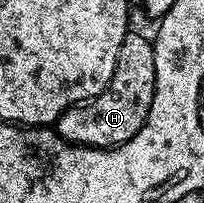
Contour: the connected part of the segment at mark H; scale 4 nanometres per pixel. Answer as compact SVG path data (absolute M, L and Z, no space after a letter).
M135 30L128 31L121 42L121 50L117 54L117 66L113 70L113 78L101 94L84 104L74 104L69 110L56 118L53 130L62 140L71 144L80 144L86 148L115 148L119 144L129 142L141 126L149 118L149 110L153 106L155 93L155 46Z

